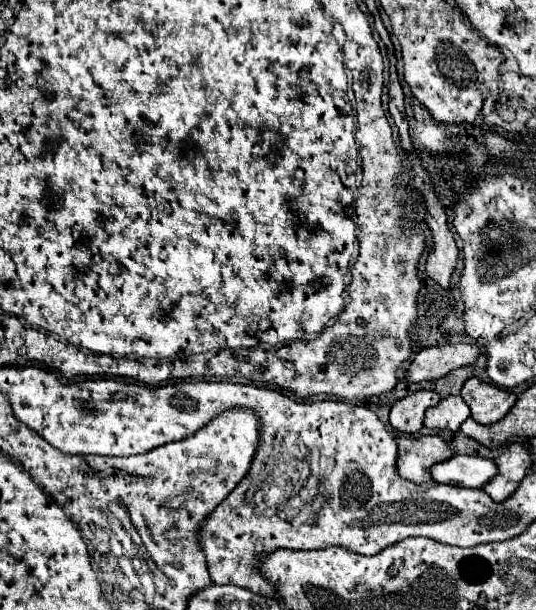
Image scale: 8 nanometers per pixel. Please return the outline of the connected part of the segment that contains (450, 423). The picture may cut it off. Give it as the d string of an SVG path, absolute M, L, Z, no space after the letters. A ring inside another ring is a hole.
M449 396L425 412L425 428L457 432L461 422L469 418L469 406L459 396Z

